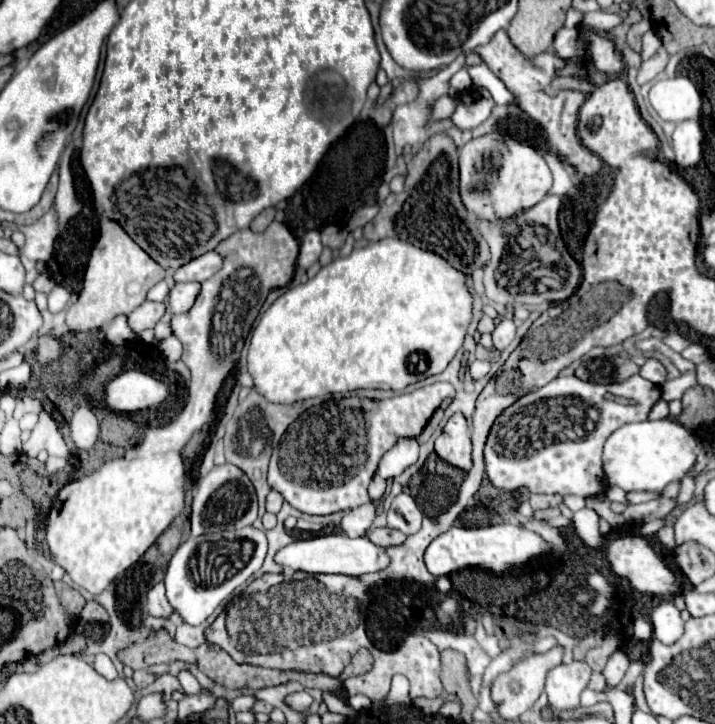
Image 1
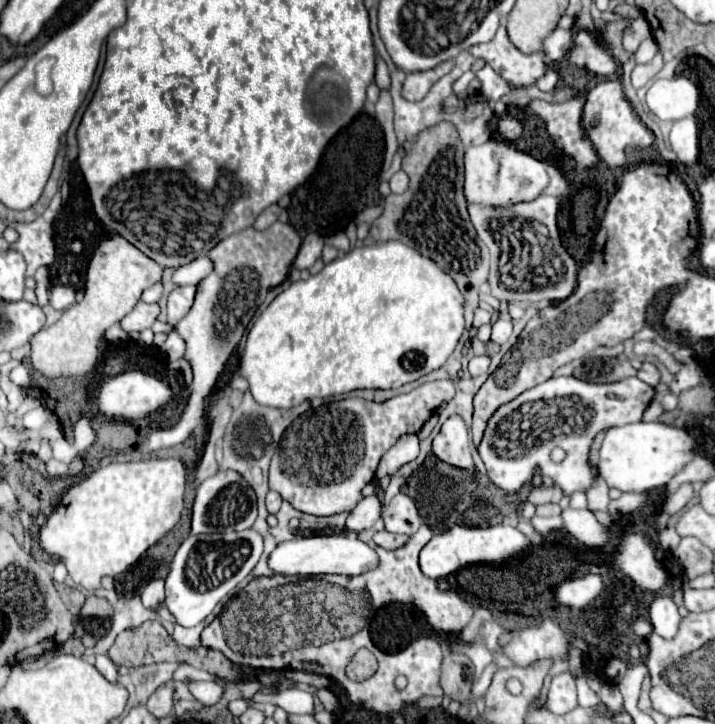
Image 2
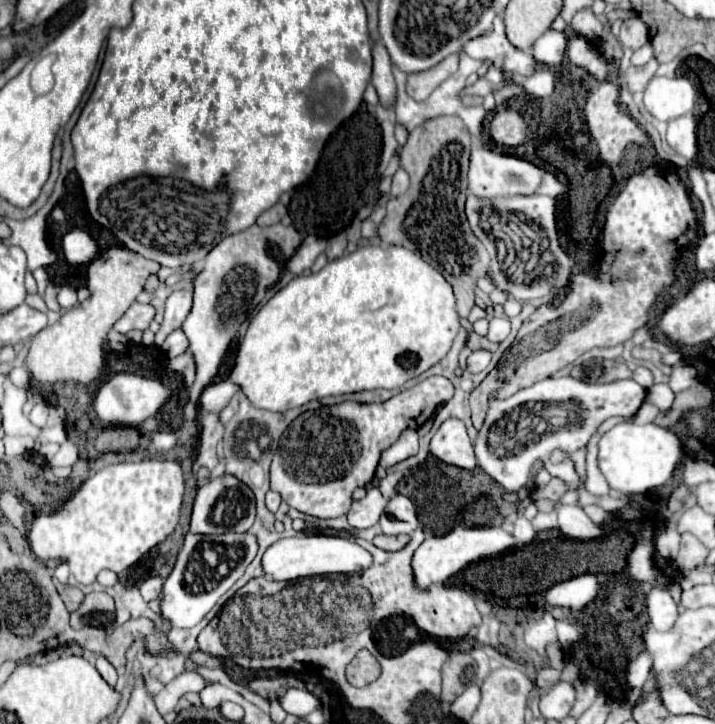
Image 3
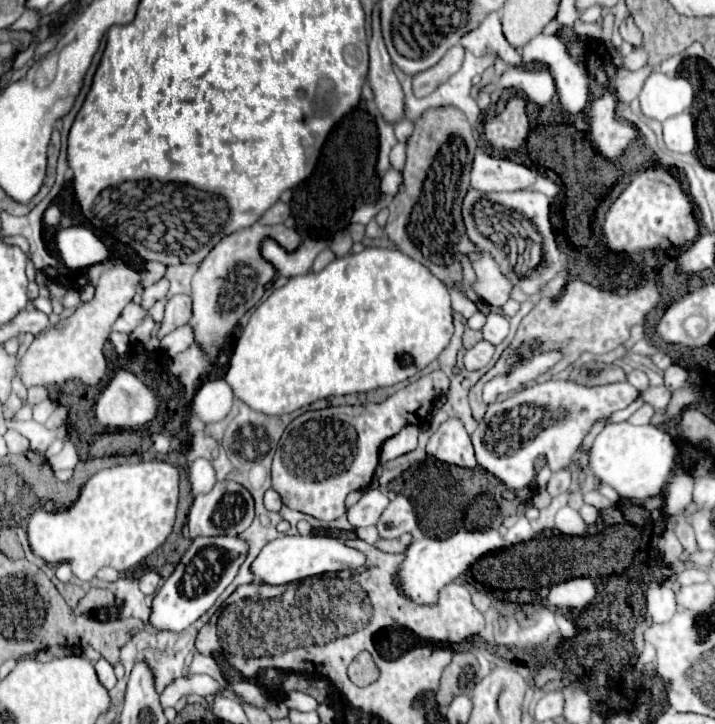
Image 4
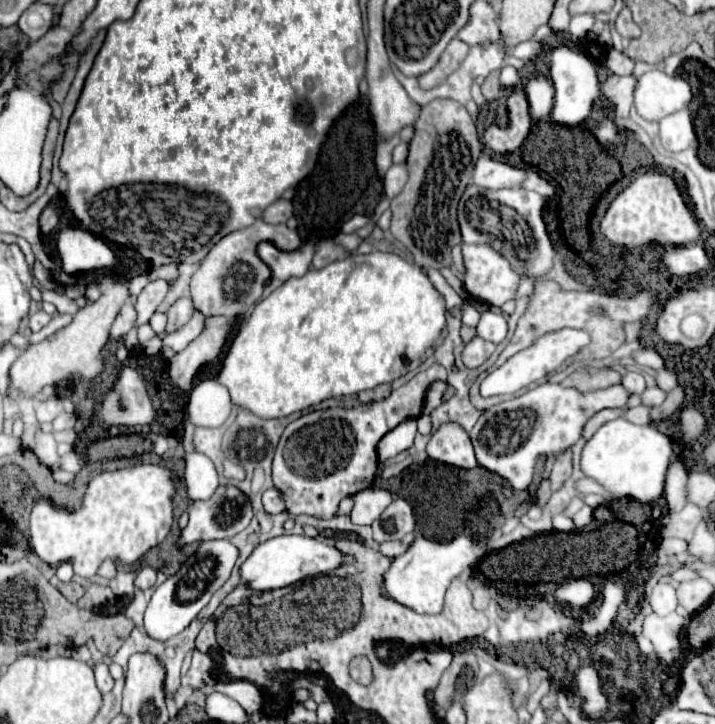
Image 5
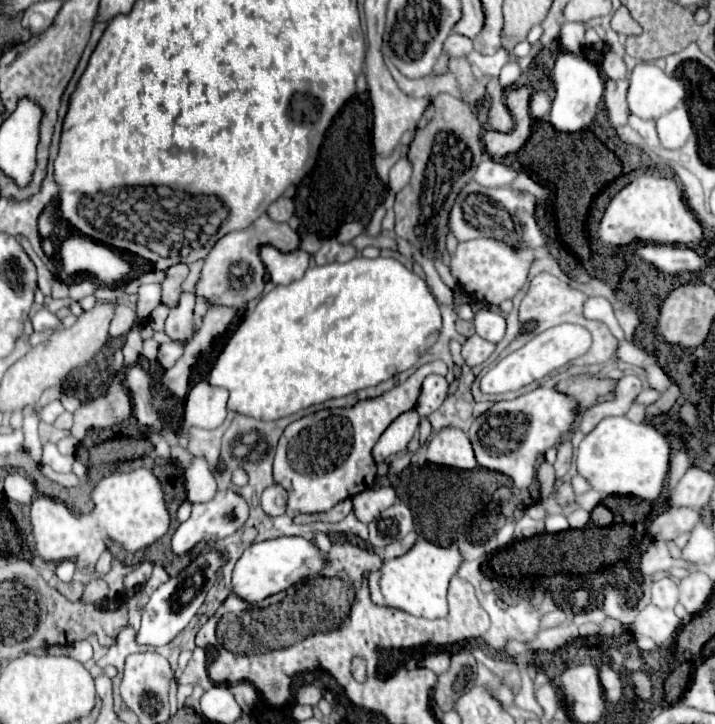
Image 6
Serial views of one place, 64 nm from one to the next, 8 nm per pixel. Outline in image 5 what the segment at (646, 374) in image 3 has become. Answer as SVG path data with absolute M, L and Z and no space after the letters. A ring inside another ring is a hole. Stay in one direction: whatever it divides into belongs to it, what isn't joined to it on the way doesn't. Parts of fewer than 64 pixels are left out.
M628 372L628 374L622 376L622 386L626 388L626 392L630 396L634 396L634 394L642 394L644 392L646 380L644 380L644 376L640 372Z

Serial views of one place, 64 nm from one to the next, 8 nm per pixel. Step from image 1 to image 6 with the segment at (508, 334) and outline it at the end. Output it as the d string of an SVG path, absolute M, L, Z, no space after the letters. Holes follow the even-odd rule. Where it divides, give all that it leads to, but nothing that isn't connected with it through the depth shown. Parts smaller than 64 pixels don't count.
M478 310L474 316L474 326L476 326L476 334L490 340L490 342L500 342L504 338L504 330L506 330L506 320L500 312L494 310Z

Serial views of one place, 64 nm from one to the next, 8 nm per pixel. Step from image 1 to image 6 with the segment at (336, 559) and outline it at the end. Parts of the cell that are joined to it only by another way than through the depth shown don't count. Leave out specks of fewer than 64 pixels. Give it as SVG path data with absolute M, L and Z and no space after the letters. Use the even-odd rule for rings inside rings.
M282 536L282 538L274 538L274 540L256 542L256 544L248 546L244 550L244 554L240 556L240 560L234 564L232 594L236 594L244 602L258 604L272 594L288 590L290 582L294 586L302 578L316 576L322 566L324 566L324 556L320 554L318 546L304 538Z

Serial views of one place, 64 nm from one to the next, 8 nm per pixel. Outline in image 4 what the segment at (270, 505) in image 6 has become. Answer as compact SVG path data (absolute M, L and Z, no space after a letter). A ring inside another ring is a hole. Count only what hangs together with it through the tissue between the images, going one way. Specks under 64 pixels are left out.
M268 490L264 494L264 506L266 506L266 510L272 510L272 512L278 512L282 508L282 500L276 490Z

